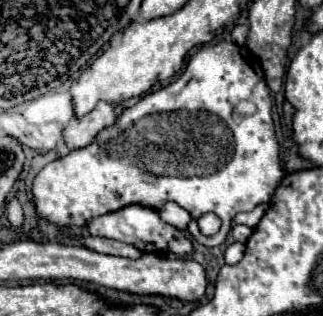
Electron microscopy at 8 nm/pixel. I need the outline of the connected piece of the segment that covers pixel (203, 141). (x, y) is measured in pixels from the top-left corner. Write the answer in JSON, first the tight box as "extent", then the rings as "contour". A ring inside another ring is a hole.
{"extent":[34,42,284,248],"contour":[[[216,42],[216,44],[206,44],[202,46],[188,62],[186,70],[182,72],[182,76],[172,82],[170,86],[166,88],[160,88],[148,96],[144,96],[136,106],[128,108],[122,112],[122,116],[118,118],[116,126],[110,126],[106,130],[102,130],[96,140],[92,144],[88,144],[86,148],[80,148],[80,150],[74,150],[70,152],[68,156],[62,156],[58,158],[56,162],[50,162],[48,166],[44,166],[40,170],[40,174],[34,178],[34,204],[36,204],[36,212],[38,216],[46,218],[48,222],[56,224],[56,226],[86,226],[88,220],[96,218],[96,216],[102,216],[102,214],[108,214],[108,212],[114,212],[114,210],[120,210],[128,204],[140,204],[140,206],[148,206],[148,208],[160,208],[164,202],[172,200],[176,202],[178,206],[182,206],[184,210],[190,212],[192,220],[188,224],[188,232],[204,246],[212,248],[212,246],[220,246],[224,240],[226,240],[226,234],[230,230],[230,222],[232,218],[238,214],[238,212],[250,212],[254,210],[258,204],[268,204],[270,198],[272,198],[272,192],[276,190],[276,186],[280,184],[280,180],[284,178],[284,170],[280,168],[280,158],[278,158],[278,140],[276,140],[276,130],[274,130],[274,120],[272,120],[272,98],[270,98],[270,90],[268,90],[268,84],[264,80],[264,72],[258,64],[258,60],[244,48],[244,46],[238,46],[234,42]],[[206,212],[214,212],[220,220],[222,220],[222,226],[218,230],[218,234],[206,238],[200,234],[198,230],[198,224],[196,220],[206,214]]]}

